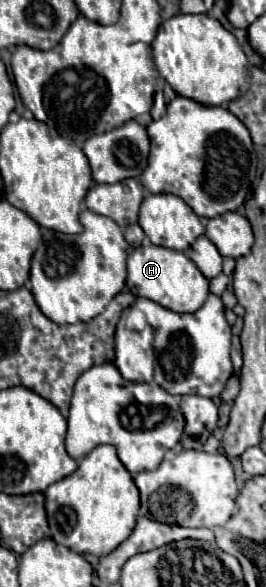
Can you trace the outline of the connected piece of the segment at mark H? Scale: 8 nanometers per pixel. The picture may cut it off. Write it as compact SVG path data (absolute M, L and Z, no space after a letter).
M152 243L140 245L128 255L126 285L132 293L136 293L136 297L146 297L176 313L194 313L208 297L208 279L200 273L190 257L186 257L182 251L158 247Z

